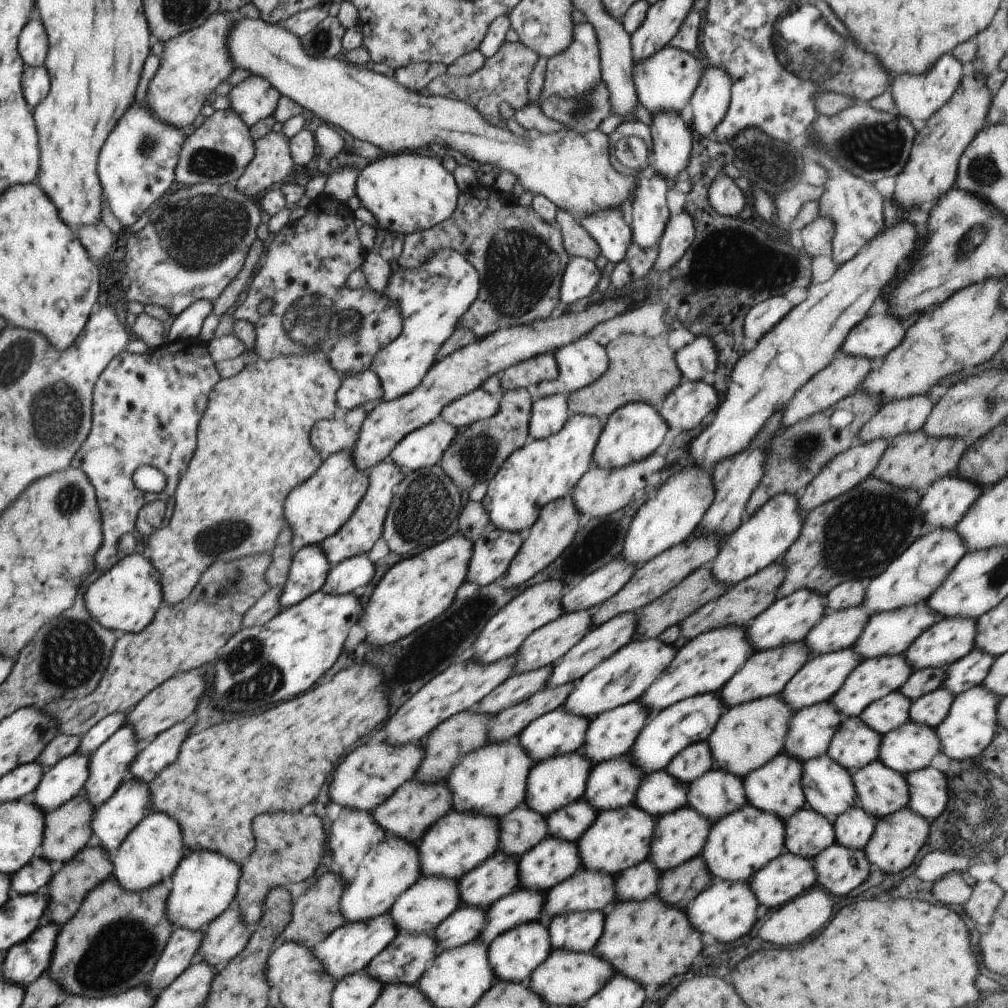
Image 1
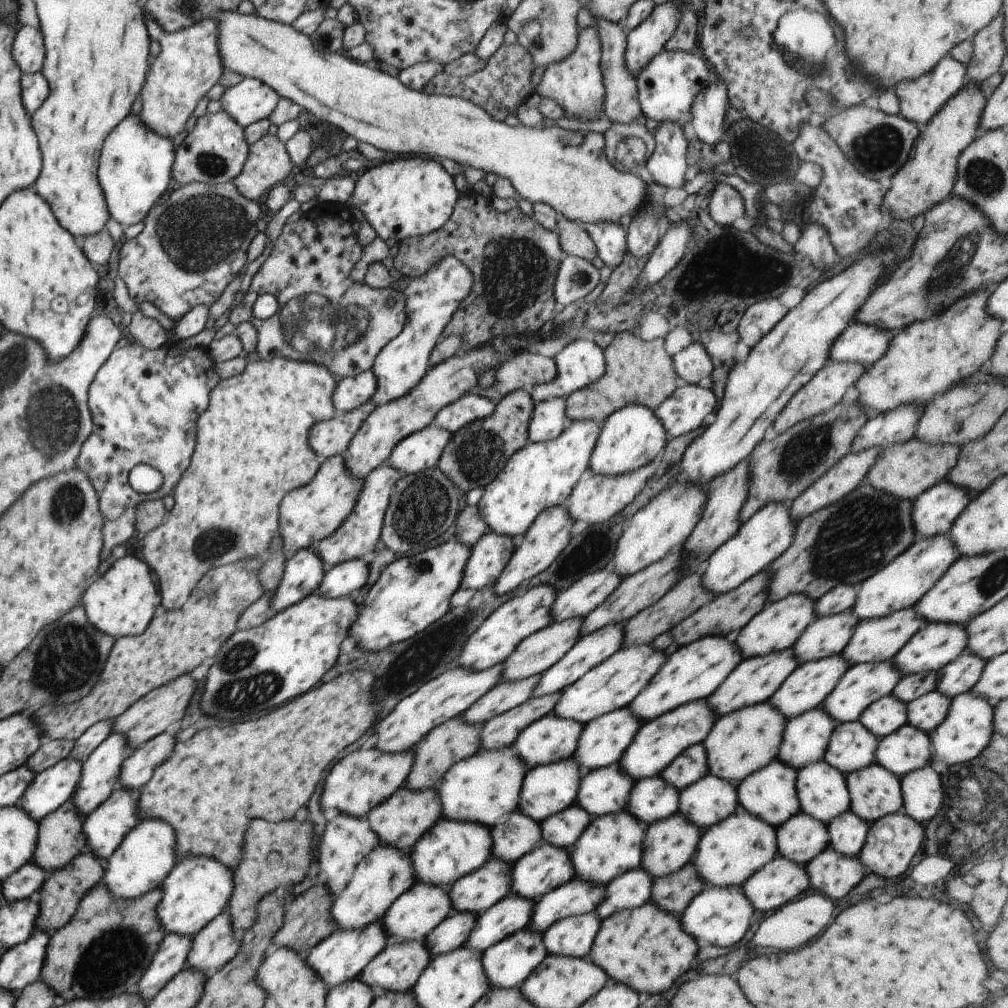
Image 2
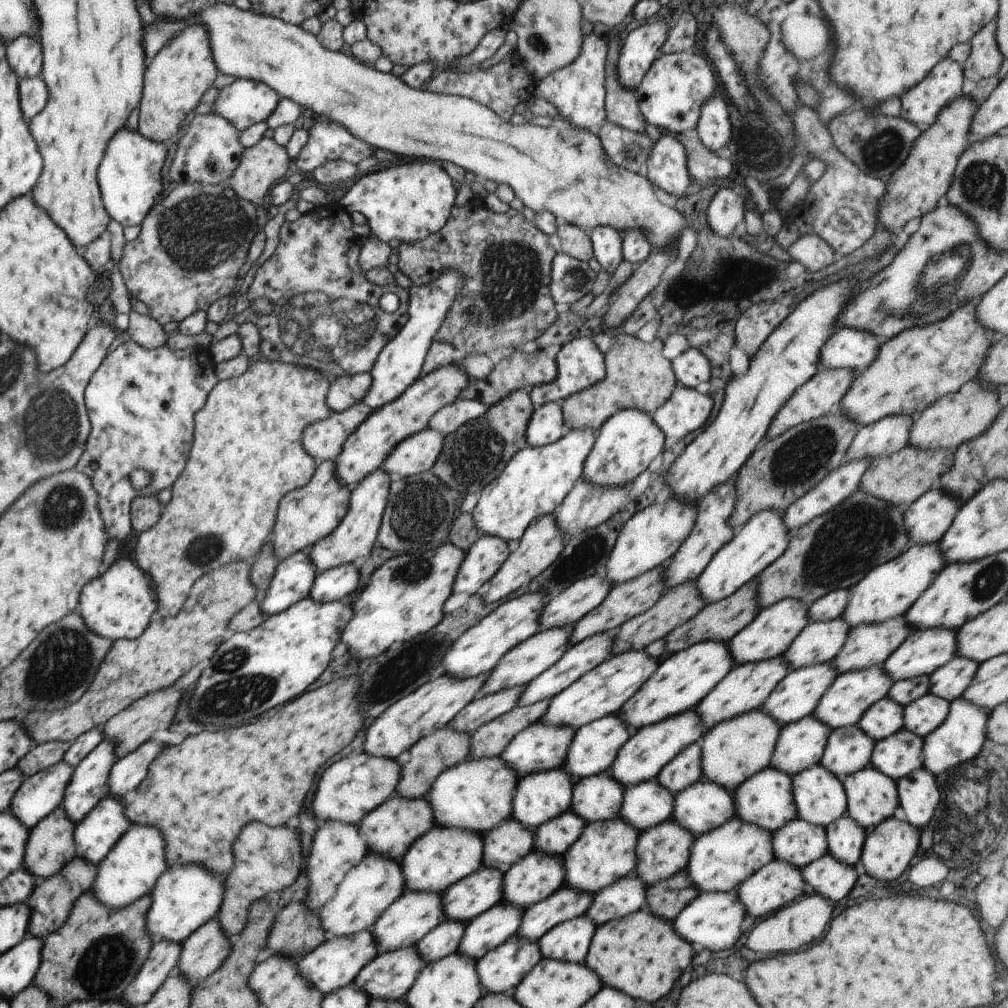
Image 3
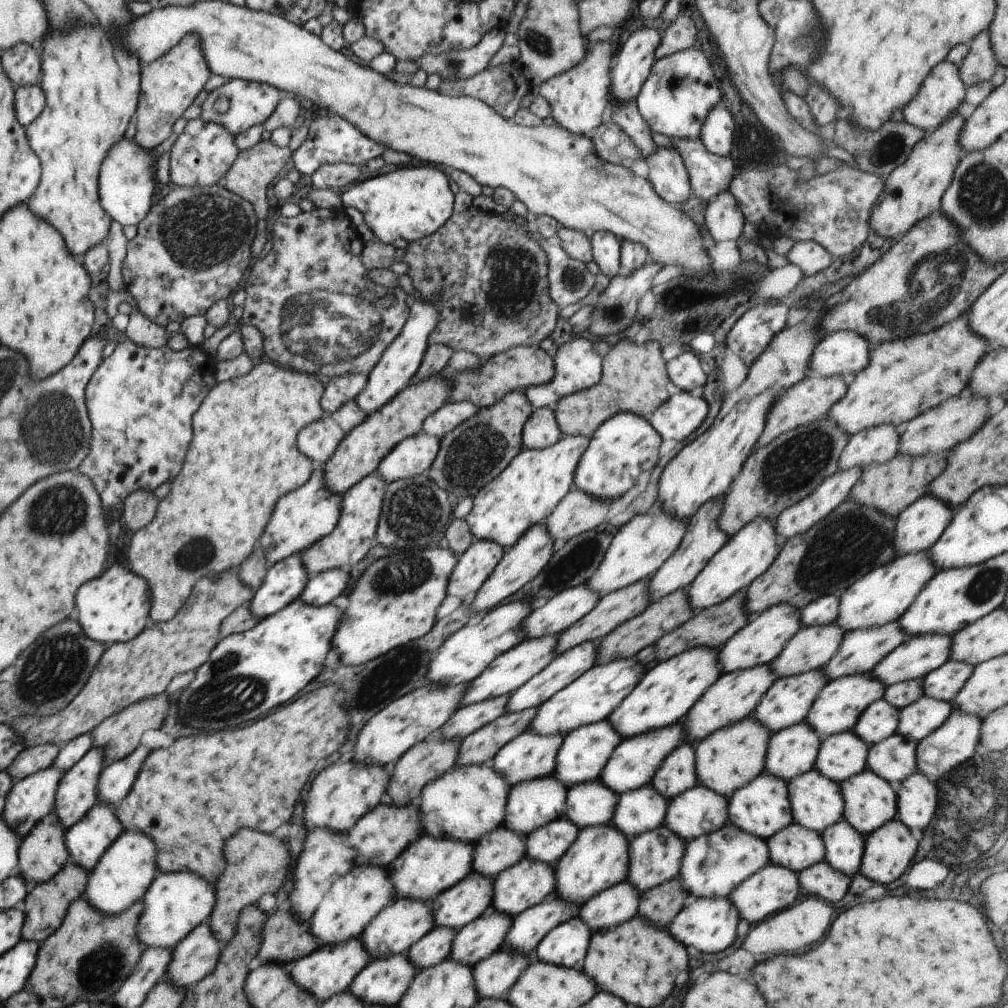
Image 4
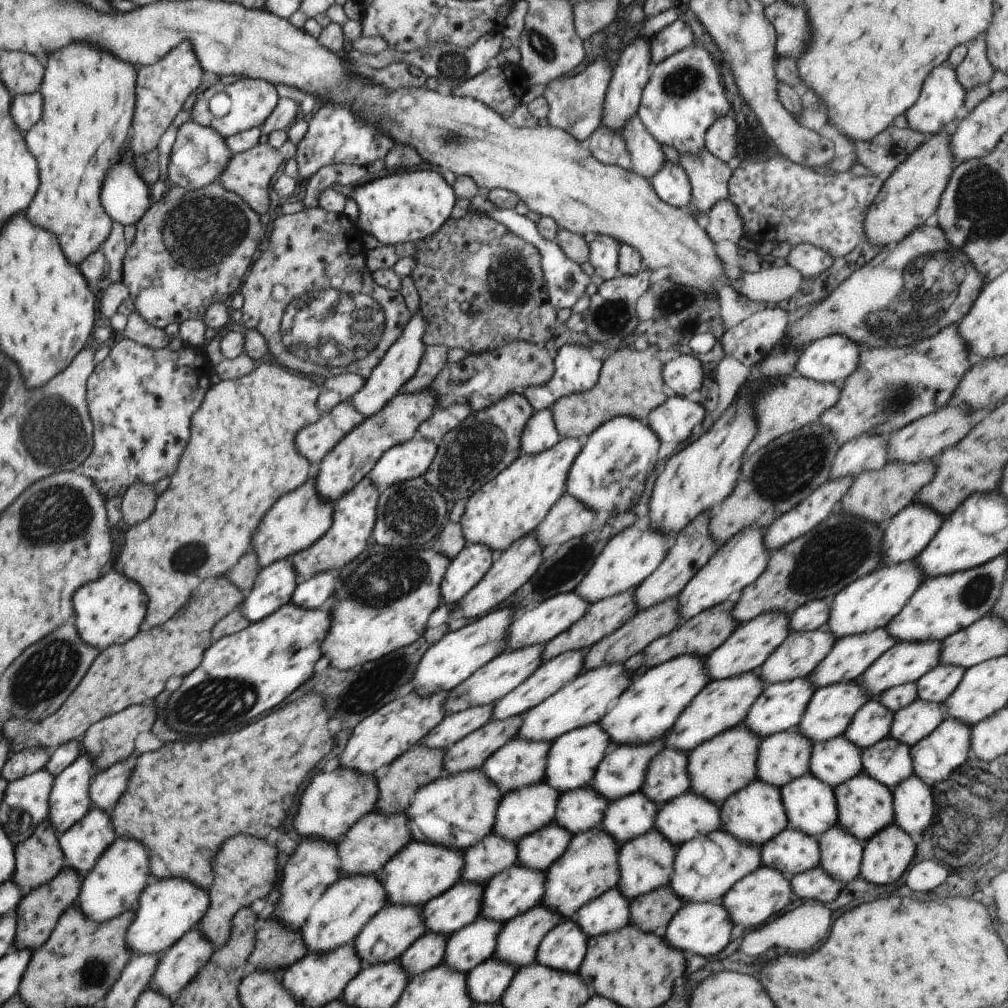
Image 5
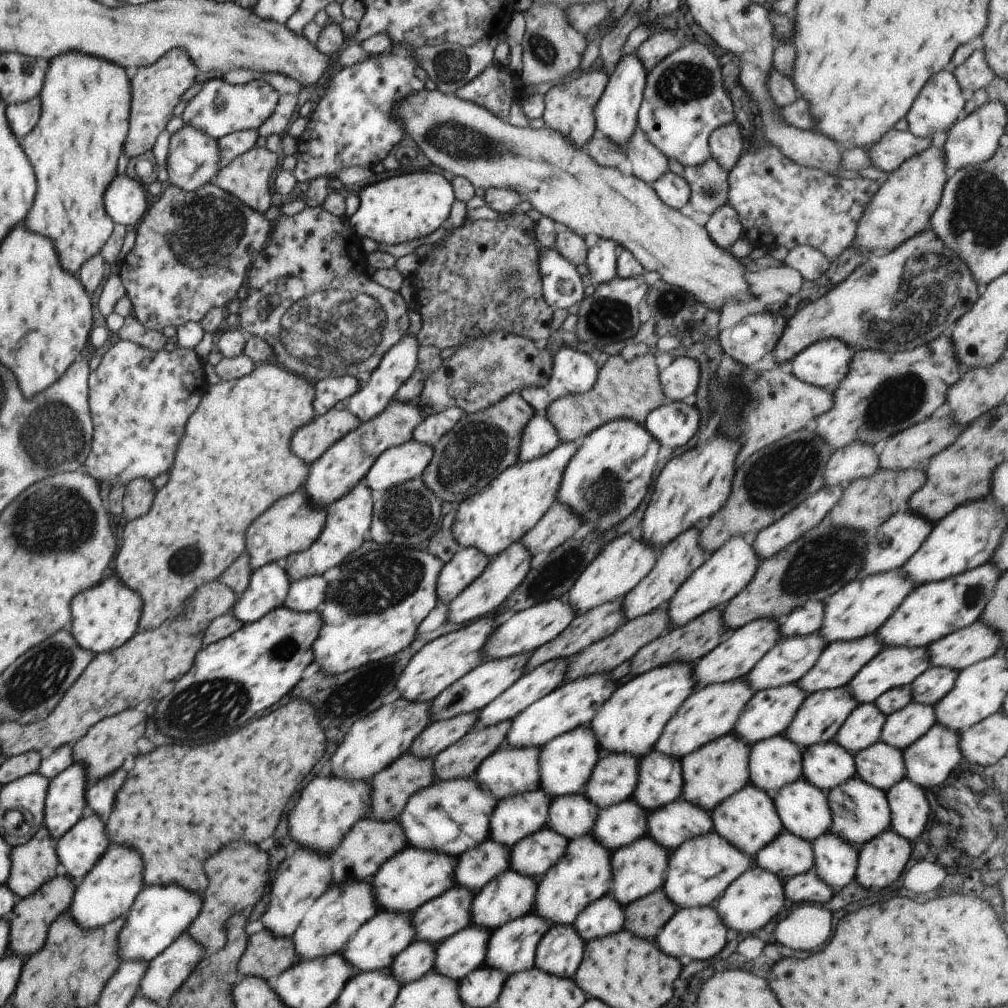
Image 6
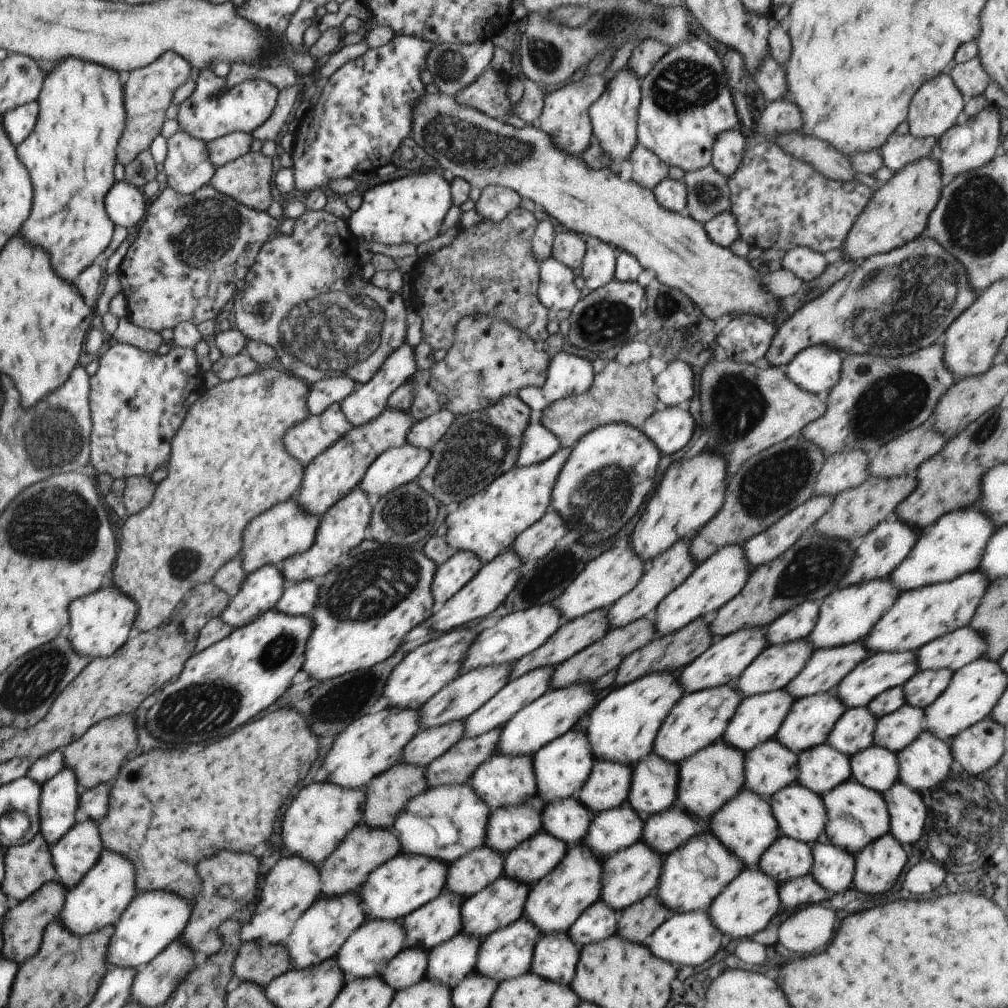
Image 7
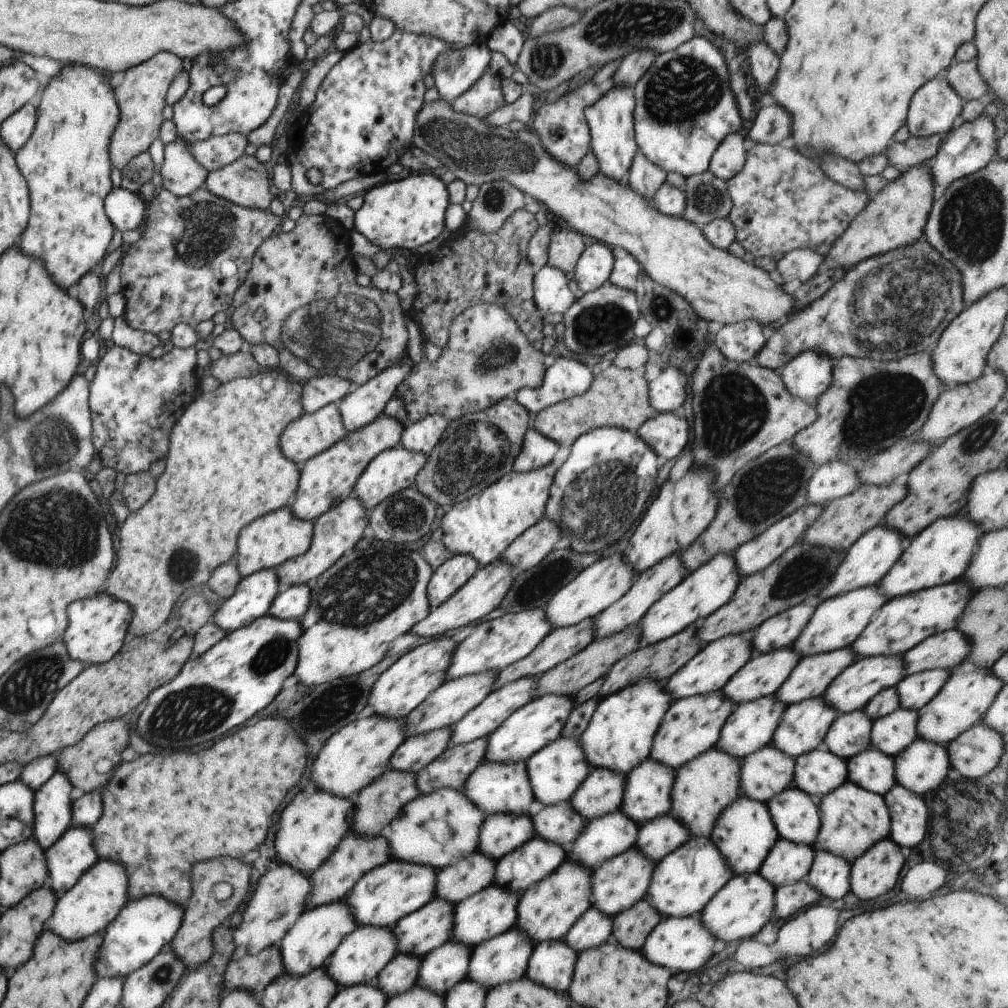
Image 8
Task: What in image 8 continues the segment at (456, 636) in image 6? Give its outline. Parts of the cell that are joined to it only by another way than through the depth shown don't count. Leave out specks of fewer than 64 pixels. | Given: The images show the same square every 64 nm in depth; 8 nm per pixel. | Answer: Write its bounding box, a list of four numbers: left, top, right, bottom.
[368,637,458,720]

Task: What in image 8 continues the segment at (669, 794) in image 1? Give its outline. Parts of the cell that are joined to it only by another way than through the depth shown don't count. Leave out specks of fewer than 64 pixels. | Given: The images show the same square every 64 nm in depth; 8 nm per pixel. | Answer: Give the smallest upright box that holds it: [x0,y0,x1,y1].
[566,809,640,870]

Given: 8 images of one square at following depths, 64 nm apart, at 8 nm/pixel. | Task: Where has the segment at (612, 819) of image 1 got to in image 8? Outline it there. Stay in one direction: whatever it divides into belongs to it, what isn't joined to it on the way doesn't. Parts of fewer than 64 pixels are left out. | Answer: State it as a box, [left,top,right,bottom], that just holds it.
[515,857,594,944]

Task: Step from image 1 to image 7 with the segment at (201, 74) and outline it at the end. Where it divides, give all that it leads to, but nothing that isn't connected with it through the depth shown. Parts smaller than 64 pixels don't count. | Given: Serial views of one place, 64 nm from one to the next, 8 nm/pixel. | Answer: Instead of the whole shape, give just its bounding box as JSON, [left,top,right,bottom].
[118,51,190,164]

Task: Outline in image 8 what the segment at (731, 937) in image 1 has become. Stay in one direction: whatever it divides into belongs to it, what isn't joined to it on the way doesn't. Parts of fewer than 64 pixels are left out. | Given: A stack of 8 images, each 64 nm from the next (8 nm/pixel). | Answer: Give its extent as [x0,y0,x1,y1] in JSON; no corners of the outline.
[641,915,718,977]

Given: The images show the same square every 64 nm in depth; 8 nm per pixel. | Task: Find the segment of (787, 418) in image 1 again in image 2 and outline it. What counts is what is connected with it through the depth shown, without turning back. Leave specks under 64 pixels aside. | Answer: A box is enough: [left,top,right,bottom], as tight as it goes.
[769,362,865,434]

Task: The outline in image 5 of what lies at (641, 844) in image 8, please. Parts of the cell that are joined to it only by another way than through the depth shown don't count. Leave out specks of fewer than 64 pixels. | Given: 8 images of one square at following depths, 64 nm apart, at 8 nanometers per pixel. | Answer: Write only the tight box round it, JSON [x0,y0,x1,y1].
[654,792,722,847]

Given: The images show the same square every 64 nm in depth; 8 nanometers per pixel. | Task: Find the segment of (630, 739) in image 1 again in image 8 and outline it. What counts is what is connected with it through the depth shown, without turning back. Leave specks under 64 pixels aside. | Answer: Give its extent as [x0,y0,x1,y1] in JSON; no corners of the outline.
[526,736,592,806]

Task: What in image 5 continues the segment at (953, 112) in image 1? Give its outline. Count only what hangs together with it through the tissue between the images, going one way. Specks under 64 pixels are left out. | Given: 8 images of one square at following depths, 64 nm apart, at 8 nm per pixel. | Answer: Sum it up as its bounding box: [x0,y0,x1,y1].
[864,132,954,246]

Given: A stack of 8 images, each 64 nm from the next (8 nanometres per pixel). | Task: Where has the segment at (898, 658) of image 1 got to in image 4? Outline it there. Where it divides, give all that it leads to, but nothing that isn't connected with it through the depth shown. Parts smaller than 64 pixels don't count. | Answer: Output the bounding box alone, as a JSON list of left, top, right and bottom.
[805,673,886,738]

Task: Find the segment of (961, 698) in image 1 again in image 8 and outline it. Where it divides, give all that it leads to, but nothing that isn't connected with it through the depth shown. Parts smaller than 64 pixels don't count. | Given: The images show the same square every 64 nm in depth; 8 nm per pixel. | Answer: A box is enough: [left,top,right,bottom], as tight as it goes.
[894,737,952,797]

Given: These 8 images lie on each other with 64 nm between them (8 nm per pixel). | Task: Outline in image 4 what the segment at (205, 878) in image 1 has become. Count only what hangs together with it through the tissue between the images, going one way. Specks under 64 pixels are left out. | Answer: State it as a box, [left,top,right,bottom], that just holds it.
[138,872,217,948]

